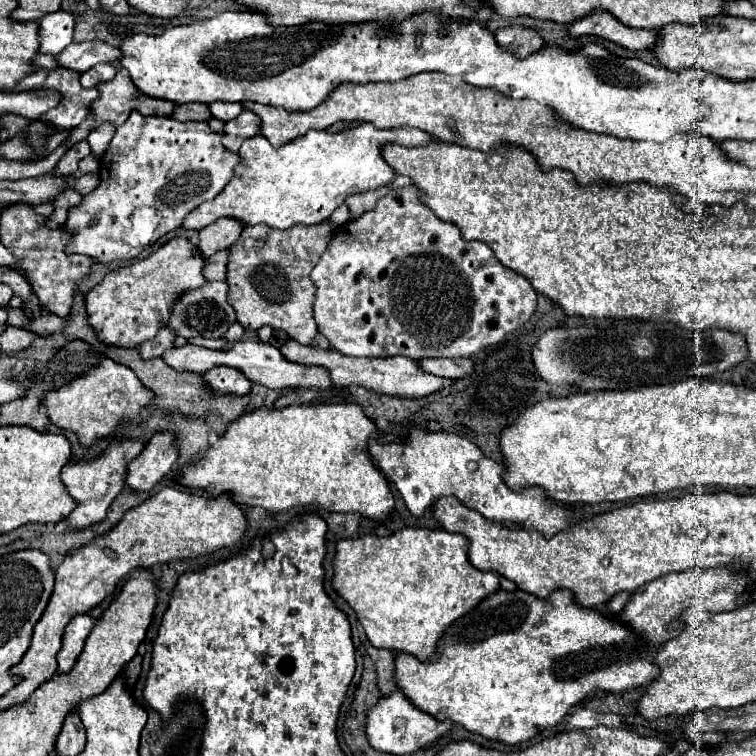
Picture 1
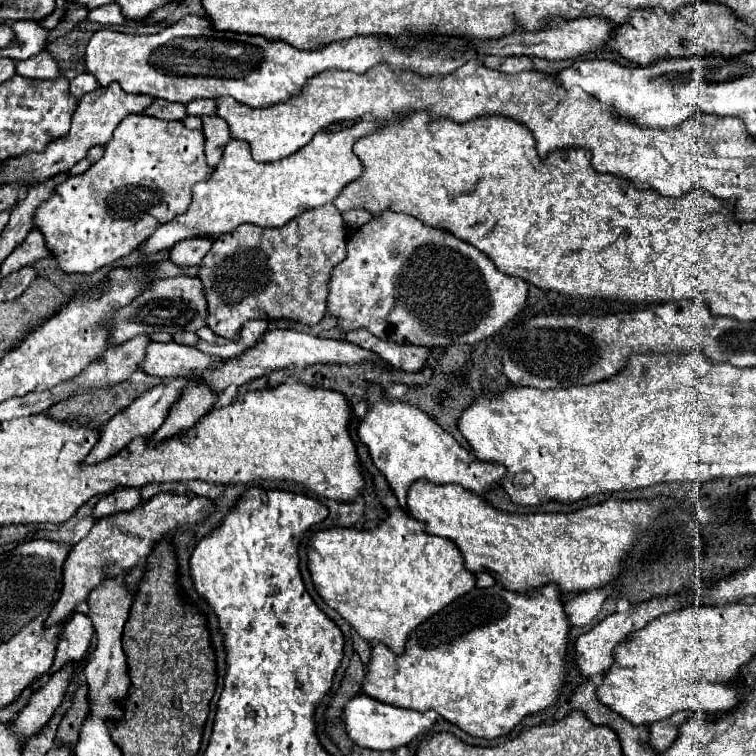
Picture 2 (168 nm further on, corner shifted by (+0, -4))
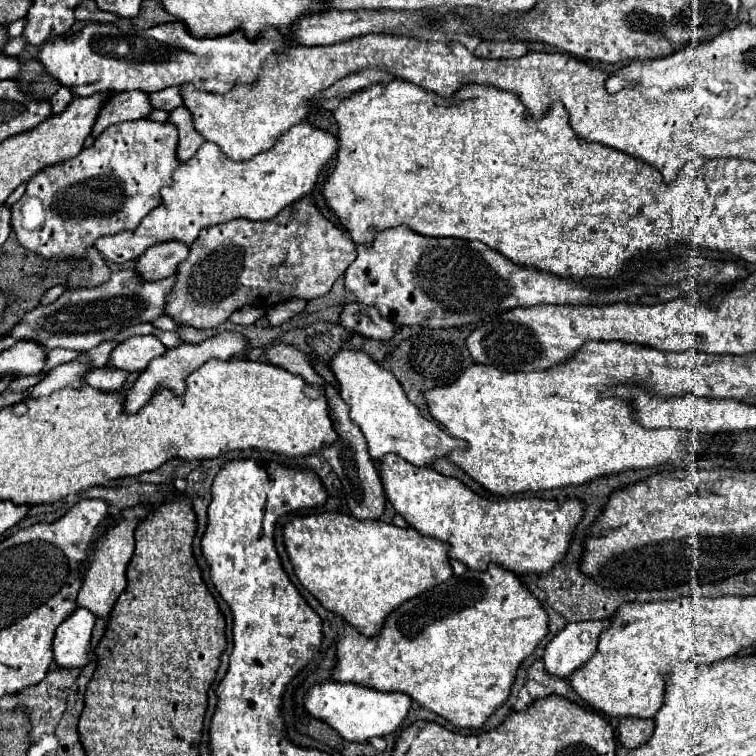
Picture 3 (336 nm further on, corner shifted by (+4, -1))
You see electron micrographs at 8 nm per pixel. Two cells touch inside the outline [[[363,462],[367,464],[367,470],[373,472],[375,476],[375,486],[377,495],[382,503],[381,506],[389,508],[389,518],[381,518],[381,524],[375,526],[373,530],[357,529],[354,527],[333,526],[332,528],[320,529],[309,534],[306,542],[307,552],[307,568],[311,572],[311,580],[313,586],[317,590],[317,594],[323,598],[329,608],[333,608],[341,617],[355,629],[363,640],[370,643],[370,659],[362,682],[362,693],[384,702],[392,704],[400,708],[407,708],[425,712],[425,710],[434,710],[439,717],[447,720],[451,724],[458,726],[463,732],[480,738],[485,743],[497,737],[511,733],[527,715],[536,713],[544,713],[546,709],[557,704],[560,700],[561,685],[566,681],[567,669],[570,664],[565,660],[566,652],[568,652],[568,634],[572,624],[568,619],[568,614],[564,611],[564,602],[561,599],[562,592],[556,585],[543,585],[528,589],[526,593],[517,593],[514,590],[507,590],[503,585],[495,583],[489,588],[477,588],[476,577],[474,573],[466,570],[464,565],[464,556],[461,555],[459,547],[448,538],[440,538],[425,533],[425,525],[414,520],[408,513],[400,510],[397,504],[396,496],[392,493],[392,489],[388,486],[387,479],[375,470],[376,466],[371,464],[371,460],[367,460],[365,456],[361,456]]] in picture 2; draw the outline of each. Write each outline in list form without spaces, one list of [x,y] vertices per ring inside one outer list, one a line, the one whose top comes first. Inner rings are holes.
[[[365,456],[361,458],[367,464],[367,470],[375,476],[376,494],[382,503],[381,506],[387,506],[391,514],[389,518],[381,518],[381,524],[373,530],[333,526],[327,530],[311,532],[306,542],[307,568],[311,572],[311,580],[317,594],[329,608],[338,612],[352,629],[355,629],[356,634],[367,643],[384,644],[399,655],[406,647],[410,632],[457,598],[474,590],[476,577],[474,573],[466,570],[464,556],[461,555],[459,547],[448,538],[425,533],[425,525],[400,510],[398,500],[380,470],[375,470],[376,466]]]
[[[499,583],[485,589],[476,587],[411,631],[401,654],[395,654],[384,644],[372,643],[362,693],[400,708],[434,710],[439,717],[485,743],[509,734],[527,715],[544,713],[560,700],[561,685],[570,666],[565,655],[572,628],[561,595],[551,583],[526,593],[507,590]]]

